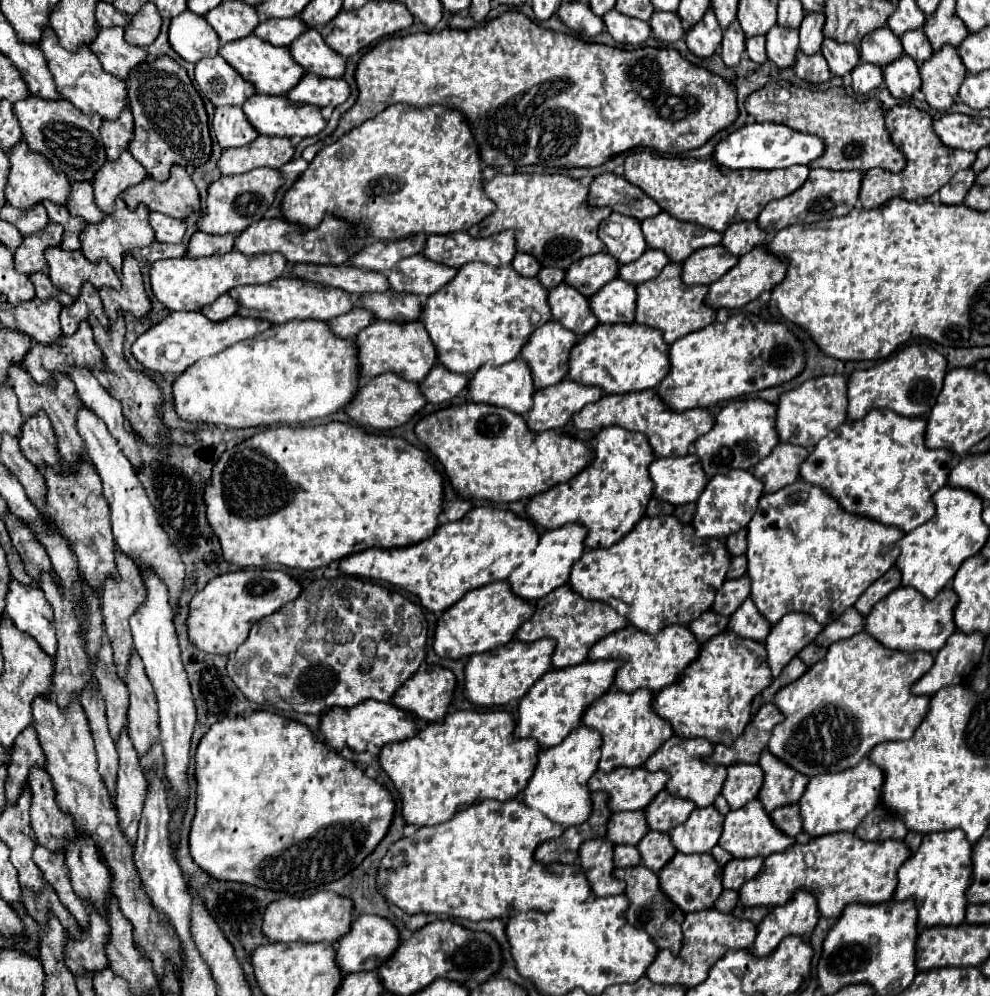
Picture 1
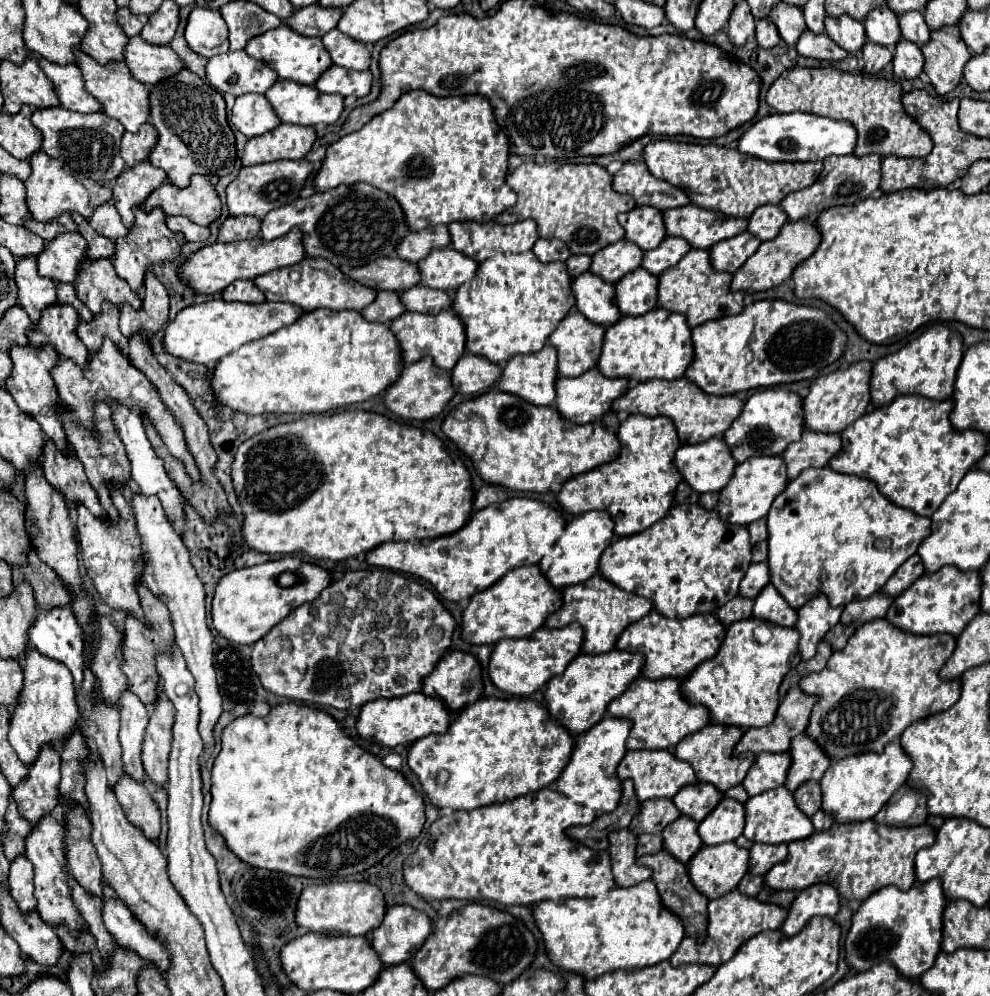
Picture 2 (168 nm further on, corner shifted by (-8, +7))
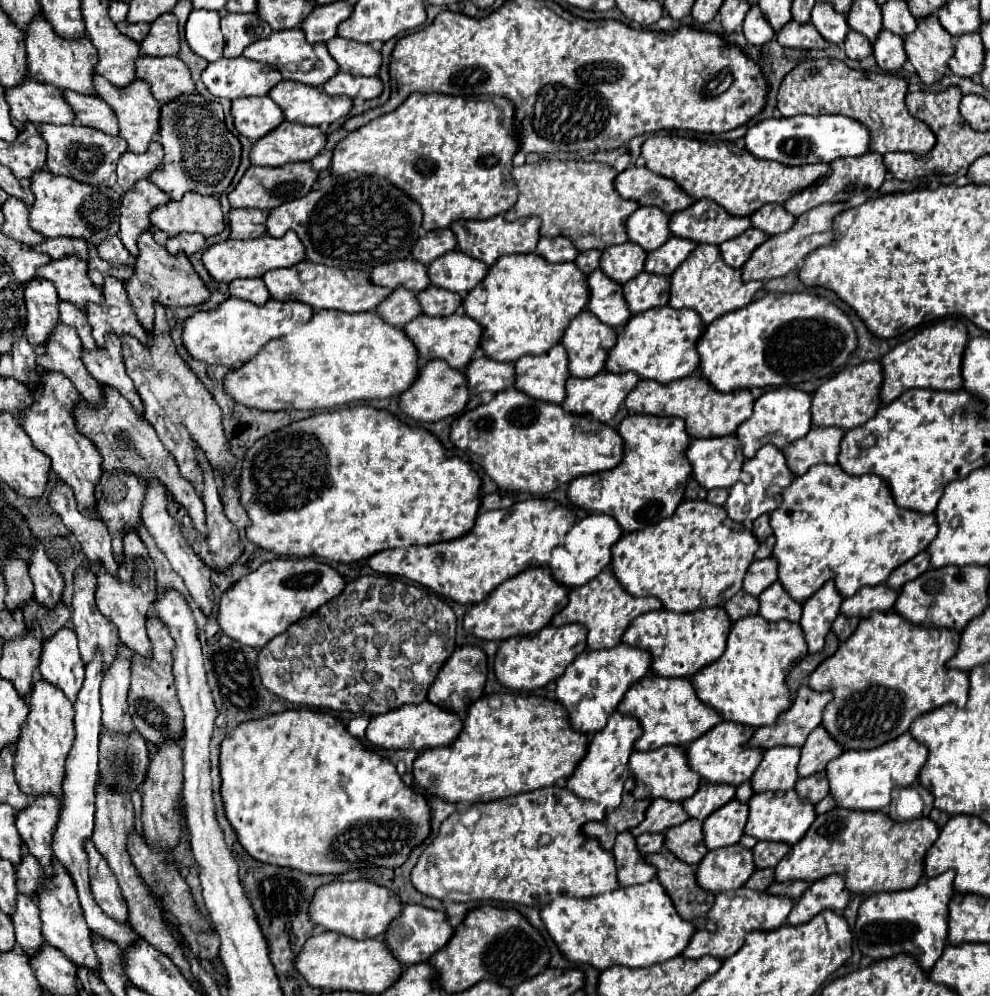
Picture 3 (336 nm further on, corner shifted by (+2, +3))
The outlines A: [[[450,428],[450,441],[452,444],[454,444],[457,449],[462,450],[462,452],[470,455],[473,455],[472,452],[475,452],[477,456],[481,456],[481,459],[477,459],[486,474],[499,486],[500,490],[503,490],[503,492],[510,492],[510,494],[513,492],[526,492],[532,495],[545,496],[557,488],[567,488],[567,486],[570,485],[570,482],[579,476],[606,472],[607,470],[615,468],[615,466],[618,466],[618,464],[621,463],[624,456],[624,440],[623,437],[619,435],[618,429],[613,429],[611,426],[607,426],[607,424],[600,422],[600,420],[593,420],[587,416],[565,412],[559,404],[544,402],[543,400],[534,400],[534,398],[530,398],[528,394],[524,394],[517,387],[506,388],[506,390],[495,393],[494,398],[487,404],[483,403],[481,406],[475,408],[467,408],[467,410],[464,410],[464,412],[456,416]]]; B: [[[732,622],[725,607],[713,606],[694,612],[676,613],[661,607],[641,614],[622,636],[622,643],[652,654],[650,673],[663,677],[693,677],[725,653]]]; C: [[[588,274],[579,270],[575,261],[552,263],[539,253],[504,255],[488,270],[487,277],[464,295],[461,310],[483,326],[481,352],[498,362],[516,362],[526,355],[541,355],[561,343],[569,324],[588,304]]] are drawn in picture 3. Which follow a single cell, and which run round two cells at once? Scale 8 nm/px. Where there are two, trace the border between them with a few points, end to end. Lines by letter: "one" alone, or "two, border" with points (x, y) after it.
A: one
B: one
C: one

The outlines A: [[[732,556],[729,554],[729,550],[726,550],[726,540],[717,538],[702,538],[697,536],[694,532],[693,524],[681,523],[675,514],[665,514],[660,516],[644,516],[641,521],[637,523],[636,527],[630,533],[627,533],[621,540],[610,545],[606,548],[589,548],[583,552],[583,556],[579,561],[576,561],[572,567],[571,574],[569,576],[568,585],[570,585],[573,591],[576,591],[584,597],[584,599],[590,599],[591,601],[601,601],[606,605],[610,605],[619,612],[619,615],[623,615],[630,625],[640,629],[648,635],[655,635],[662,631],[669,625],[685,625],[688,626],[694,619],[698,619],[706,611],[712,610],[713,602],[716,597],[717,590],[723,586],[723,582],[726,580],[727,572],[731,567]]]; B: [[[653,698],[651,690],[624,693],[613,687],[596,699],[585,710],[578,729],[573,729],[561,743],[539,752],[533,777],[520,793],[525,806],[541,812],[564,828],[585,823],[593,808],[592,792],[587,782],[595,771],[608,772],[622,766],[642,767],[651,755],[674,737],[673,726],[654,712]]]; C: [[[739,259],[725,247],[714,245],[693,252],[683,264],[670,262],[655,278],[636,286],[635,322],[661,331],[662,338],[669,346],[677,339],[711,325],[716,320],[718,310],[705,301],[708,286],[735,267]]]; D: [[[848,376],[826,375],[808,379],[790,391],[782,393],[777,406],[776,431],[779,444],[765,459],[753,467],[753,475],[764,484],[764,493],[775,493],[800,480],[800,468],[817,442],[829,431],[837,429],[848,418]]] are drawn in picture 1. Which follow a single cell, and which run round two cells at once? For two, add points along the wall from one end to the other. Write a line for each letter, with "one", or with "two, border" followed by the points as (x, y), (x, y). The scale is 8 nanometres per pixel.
A: one
B: two, border (582, 724), (594, 729), (600, 735), (601, 753), (597, 763), (598, 768)
C: two, border (682, 264), (680, 277), (686, 284), (704, 284), (707, 286)
D: two, border (780, 442), (800, 444), (810, 451)

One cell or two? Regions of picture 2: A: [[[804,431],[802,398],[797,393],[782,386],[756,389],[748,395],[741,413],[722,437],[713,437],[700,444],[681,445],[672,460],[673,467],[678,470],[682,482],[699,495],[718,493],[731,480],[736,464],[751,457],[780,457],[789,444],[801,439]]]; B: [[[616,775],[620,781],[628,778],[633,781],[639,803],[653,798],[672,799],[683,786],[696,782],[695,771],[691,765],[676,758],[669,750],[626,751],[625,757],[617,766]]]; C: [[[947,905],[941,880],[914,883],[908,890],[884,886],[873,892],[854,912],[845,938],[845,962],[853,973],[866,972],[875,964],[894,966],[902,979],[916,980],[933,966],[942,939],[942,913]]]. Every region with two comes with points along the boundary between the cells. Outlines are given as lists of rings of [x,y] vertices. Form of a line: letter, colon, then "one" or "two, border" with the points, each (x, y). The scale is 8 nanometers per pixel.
A: two, border (722, 437), (721, 439), (729, 450), (729, 455), (736, 463)
B: one
C: one

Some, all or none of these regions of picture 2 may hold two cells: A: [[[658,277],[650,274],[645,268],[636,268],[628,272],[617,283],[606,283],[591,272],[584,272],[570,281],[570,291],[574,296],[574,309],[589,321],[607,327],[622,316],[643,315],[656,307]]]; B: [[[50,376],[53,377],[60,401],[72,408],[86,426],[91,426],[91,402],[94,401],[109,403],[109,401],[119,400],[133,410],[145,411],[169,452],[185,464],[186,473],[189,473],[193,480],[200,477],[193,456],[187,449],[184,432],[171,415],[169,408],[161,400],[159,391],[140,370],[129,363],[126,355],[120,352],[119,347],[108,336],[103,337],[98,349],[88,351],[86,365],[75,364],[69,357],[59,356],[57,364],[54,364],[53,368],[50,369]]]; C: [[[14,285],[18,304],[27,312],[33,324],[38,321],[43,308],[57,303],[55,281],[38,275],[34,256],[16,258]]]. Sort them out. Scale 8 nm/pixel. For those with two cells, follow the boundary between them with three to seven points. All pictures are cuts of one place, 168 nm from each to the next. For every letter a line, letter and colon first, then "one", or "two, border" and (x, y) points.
A: two, border (614, 285), (613, 300), (617, 310), (622, 315)
B: one
C: one

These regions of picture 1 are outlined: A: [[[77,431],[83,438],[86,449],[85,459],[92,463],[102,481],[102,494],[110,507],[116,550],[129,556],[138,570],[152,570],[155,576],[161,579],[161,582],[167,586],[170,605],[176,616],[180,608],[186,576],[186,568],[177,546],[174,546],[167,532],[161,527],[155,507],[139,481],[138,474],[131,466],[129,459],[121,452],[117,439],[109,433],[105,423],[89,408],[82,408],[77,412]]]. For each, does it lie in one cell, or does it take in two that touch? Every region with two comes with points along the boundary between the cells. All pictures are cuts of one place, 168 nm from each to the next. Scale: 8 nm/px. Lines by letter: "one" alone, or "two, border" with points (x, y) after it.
A: one

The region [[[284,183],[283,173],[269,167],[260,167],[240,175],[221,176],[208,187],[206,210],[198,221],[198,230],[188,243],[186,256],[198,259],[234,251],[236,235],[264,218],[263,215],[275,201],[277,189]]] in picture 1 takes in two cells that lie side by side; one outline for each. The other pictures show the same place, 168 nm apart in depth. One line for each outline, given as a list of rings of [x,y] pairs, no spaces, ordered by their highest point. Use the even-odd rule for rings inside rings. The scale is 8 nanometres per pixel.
[[[260,167],[241,173],[240,175],[221,176],[218,181],[208,187],[208,194],[206,200],[206,210],[200,220],[198,221],[198,230],[210,233],[212,235],[224,235],[242,233],[245,228],[249,227],[252,223],[260,221],[264,218],[265,212],[270,210],[271,204],[275,201],[277,189],[282,187],[285,183],[285,177],[279,169],[271,169],[269,167]]]
[[[197,230],[188,243],[186,256],[198,259],[198,257],[210,257],[210,255],[222,255],[234,251],[235,241],[235,234],[212,235]]]

